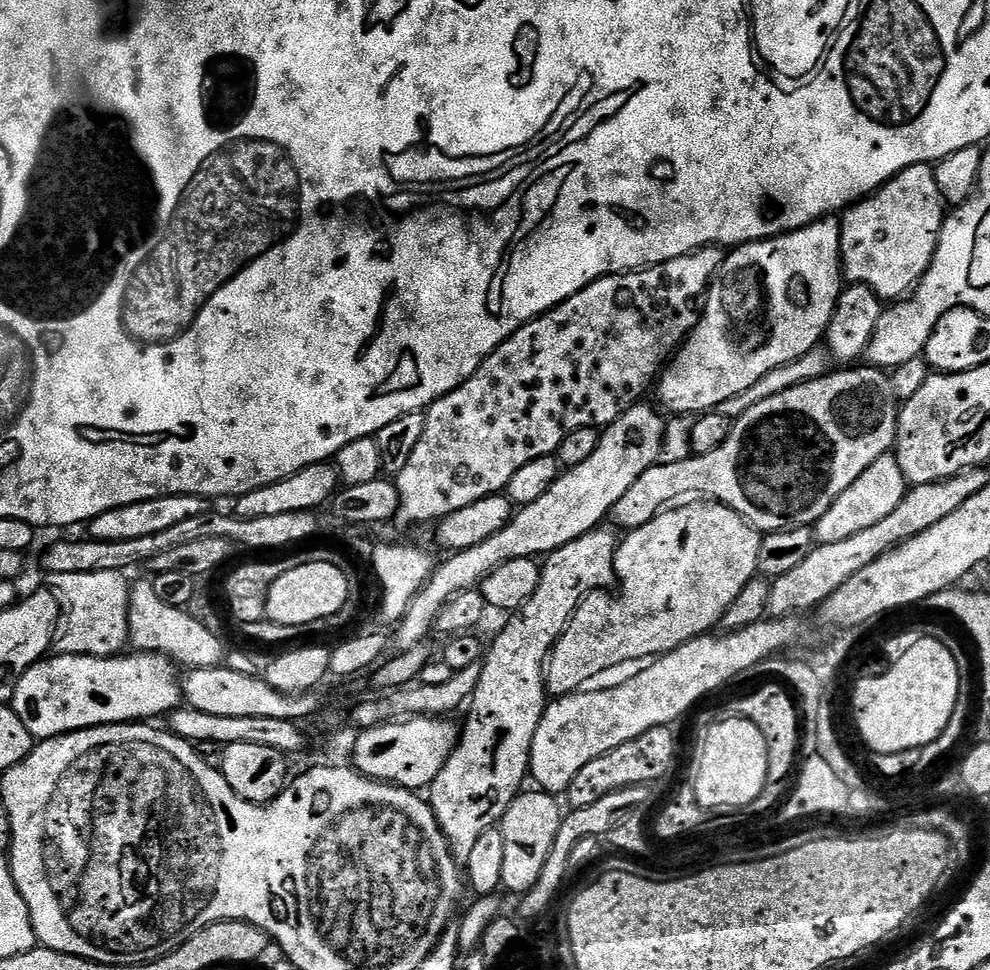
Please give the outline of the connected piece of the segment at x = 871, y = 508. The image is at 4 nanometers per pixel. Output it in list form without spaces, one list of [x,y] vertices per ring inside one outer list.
[[[889,454],[870,462],[870,466],[859,478],[836,499],[834,506],[822,514],[822,518],[814,526],[814,536],[821,544],[843,542],[862,530],[869,529],[876,522],[882,522],[886,514],[894,514],[894,506],[902,502],[910,485],[902,474],[902,466],[898,466],[895,455]]]

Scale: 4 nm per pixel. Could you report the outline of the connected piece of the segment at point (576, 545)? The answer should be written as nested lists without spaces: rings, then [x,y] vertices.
[[[601,526],[574,538],[574,542],[566,542],[566,546],[549,552],[540,569],[538,590],[530,594],[528,601],[517,612],[505,619],[508,621],[505,622],[504,629],[493,638],[492,645],[487,645],[480,664],[482,678],[478,678],[478,686],[467,705],[468,717],[462,723],[460,741],[456,743],[446,766],[442,766],[426,792],[434,818],[448,840],[452,857],[461,866],[467,865],[478,838],[482,838],[486,830],[497,827],[503,820],[506,810],[525,787],[524,779],[529,779],[534,734],[538,731],[538,722],[542,722],[542,714],[550,700],[546,691],[546,665],[553,646],[568,629],[580,603],[590,594],[611,589],[611,584],[613,587],[617,583],[618,536],[615,534],[617,535],[611,527]]]

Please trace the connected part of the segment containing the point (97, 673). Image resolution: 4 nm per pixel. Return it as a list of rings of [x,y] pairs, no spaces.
[[[59,654],[49,655],[47,658],[35,664],[32,668],[27,668],[23,676],[16,681],[16,698],[14,701],[14,711],[18,714],[18,718],[22,722],[22,726],[26,726],[26,730],[30,730],[30,734],[37,741],[52,740],[56,736],[65,736],[67,732],[81,732],[83,728],[101,728],[103,724],[130,724],[133,722],[152,722],[155,716],[161,718],[167,717],[176,711],[182,704],[182,680],[178,673],[177,665],[166,659],[164,656],[155,654],[121,654],[119,656],[107,656],[106,658],[98,658],[97,656],[61,656]]]

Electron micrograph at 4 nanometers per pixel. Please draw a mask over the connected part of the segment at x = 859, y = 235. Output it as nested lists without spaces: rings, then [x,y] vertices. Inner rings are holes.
[[[915,164],[893,176],[870,196],[857,200],[840,220],[840,267],[845,281],[865,284],[884,302],[907,297],[920,283],[934,254],[944,225],[946,205],[938,190],[936,170],[932,164]]]

